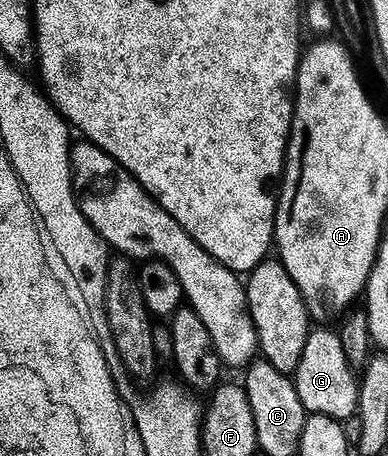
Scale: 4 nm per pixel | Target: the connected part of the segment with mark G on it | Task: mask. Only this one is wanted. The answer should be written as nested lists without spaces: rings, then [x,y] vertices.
[[[316,327],[309,332],[292,380],[307,414],[330,416],[332,419],[343,421],[355,414],[359,384],[344,355],[337,332],[328,329],[330,328]]]

